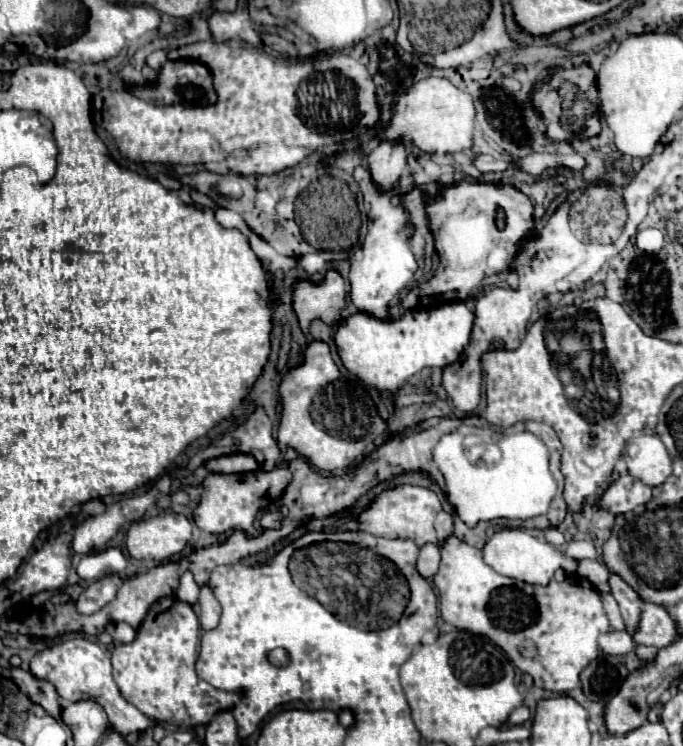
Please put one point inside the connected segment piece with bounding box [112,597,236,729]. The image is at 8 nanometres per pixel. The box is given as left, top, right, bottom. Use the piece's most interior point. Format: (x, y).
(155, 672)

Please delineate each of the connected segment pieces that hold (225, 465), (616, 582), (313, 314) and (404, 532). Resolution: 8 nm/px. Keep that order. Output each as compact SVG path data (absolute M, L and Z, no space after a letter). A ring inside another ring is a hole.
M244 453L213 458L207 461L205 466L210 473L248 473L248 471L258 469L258 463L254 461L254 457L244 455Z
M610 573L608 583L610 583L610 593L612 593L612 597L616 599L620 611L622 611L622 617L624 617L624 623L626 623L626 631L632 635L636 631L636 627L638 627L638 621L640 621L640 603L642 603L642 599L616 573Z
M336 269L326 271L324 279L318 283L304 279L298 281L298 285L302 285L300 307L298 307L300 323L302 317L308 319L310 323L314 319L320 319L326 325L342 321L342 311L348 305L348 289L344 277Z
M398 485L378 495L368 509L360 513L360 529L386 539L412 539L418 547L426 543L442 543L453 535L454 516L443 511L438 495L432 489L418 485ZM438 532L438 537L436 537Z

